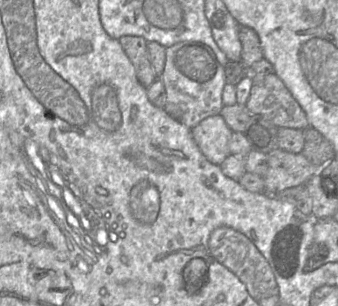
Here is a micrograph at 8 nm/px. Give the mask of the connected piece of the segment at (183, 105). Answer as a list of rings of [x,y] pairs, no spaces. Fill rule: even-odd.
[[[183,41],[166,48],[164,71],[160,78],[165,86],[163,109],[189,129],[207,117],[220,115],[222,92],[226,84],[224,68],[212,49],[196,41]]]

